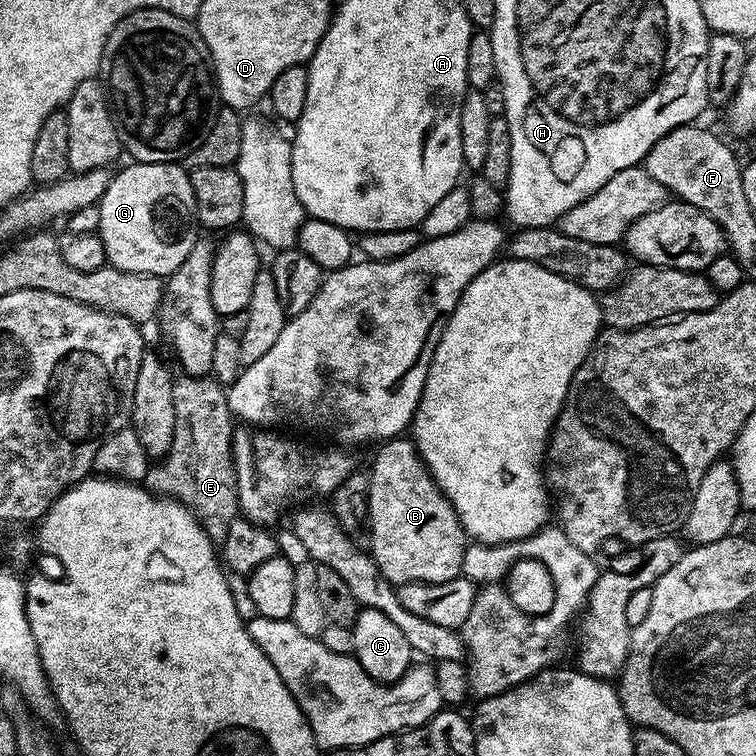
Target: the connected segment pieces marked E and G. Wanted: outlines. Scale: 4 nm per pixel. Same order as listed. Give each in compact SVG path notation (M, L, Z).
M184 378L184 380L175 385L175 395L182 401L193 400L196 403L196 412L192 412L188 416L188 433L184 437L182 435L173 443L171 447L171 455L173 458L169 462L168 468L172 471L172 480L180 487L178 493L179 499L187 504L196 521L204 527L204 532L212 539L213 545L223 545L226 538L226 530L230 526L230 522L237 519L240 512L240 499L236 493L236 467L232 461L232 442L234 439L233 417L228 410L228 402L225 393L222 391L221 385L215 382L203 384L203 379Z
M132 162L129 165L129 168L124 168L121 172L117 171L113 175L110 186L106 190L104 197L100 199L98 205L100 209L98 234L102 238L102 246L106 246L106 261L109 265L120 271L138 272L167 278L170 274L174 274L174 270L178 270L178 266L182 266L182 262L186 262L186 254L190 254L190 250L194 250L194 246L196 245L196 234L194 234L192 226L192 224L195 226L197 223L196 199L194 198L194 190L192 189L192 177L187 167L181 166L176 162L170 164L141 164L139 162Z

